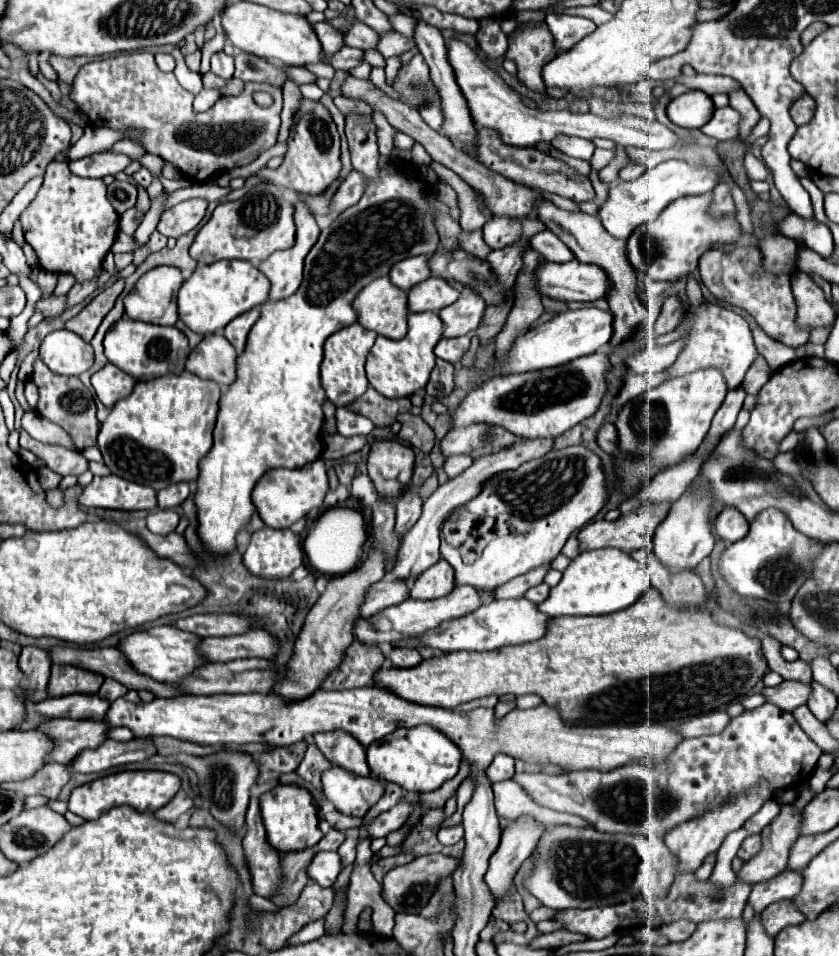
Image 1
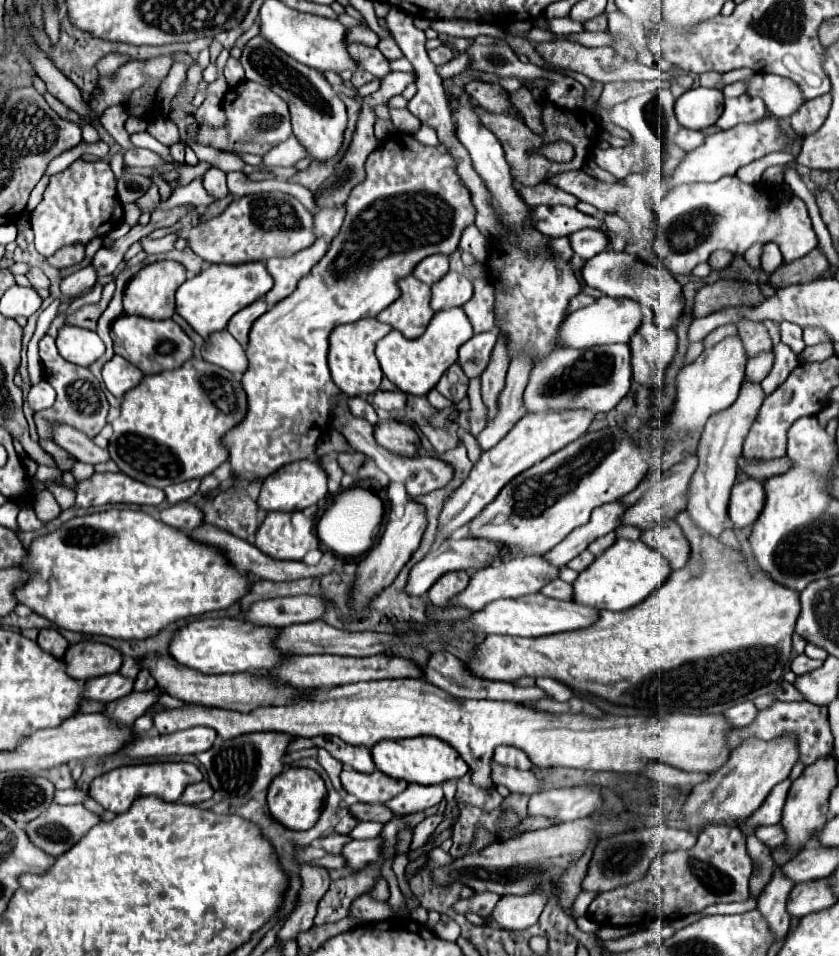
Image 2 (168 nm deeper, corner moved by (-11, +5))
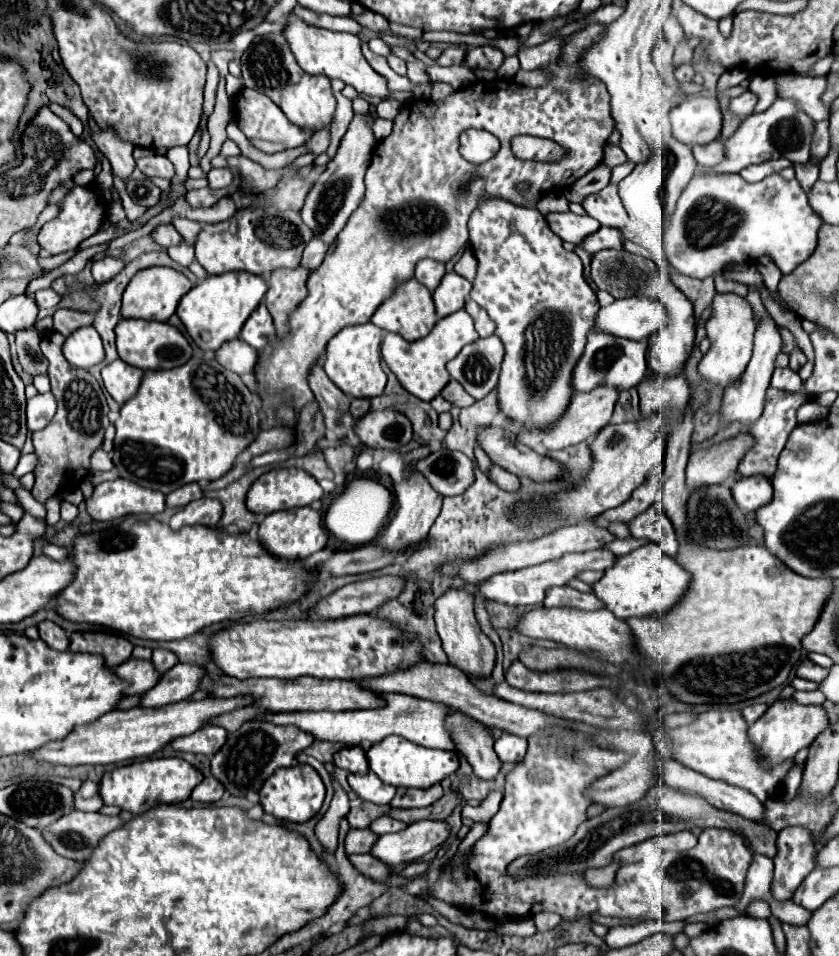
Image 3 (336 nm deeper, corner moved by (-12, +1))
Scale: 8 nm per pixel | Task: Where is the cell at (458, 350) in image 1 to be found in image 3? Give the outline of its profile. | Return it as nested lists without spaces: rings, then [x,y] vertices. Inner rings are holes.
[[[490,335],[466,345],[460,355],[448,363],[448,371],[474,399],[482,399],[498,385],[502,357],[504,347],[500,339]]]

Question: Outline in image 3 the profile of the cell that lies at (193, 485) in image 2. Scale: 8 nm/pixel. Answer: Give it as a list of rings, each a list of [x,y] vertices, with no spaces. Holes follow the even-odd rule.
[[[188,483],[166,495],[166,507],[184,507],[200,497],[202,497],[202,489],[198,487],[198,483]]]

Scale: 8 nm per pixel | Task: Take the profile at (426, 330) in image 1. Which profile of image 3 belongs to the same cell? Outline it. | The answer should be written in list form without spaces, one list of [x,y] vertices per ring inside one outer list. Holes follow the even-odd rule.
[[[460,309],[460,311],[440,319],[434,325],[434,329],[430,331],[430,335],[426,335],[424,339],[412,341],[412,343],[402,339],[396,333],[386,333],[386,337],[382,341],[382,359],[386,361],[388,369],[396,375],[400,385],[410,395],[416,395],[418,399],[424,399],[424,401],[432,401],[444,389],[444,385],[450,381],[446,363],[452,361],[464,345],[468,345],[476,339],[478,339],[478,333],[474,329],[472,317],[464,309]]]

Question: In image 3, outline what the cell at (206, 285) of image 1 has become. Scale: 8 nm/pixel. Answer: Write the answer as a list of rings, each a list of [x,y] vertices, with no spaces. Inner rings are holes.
[[[222,273],[208,275],[200,285],[192,287],[178,303],[176,315],[184,323],[188,335],[200,349],[216,351],[222,343],[236,339],[248,315],[260,305],[266,295],[266,279],[252,273]]]

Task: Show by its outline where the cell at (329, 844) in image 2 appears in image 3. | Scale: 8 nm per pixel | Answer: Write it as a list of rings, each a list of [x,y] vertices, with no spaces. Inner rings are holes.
[[[350,829],[346,835],[346,853],[368,853],[370,847],[374,845],[374,841],[378,839],[378,835],[374,835],[370,829]]]

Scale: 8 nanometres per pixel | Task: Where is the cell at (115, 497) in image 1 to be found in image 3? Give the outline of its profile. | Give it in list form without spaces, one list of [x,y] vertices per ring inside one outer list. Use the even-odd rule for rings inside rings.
[[[128,479],[104,481],[94,487],[92,497],[86,499],[86,511],[96,521],[110,521],[130,513],[156,515],[164,511],[164,493],[144,489]]]

